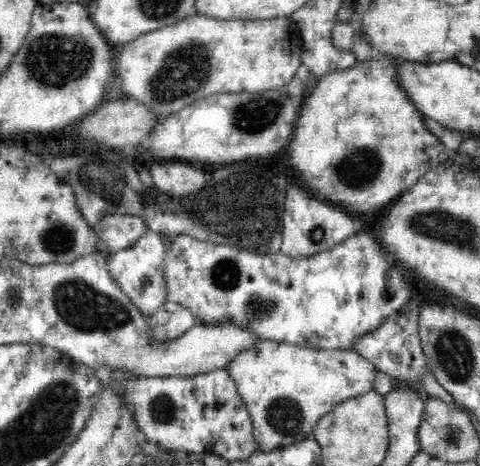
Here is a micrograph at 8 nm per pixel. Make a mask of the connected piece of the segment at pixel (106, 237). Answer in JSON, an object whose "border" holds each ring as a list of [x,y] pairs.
{"border":[[[117,213],[105,215],[93,229],[98,236],[97,249],[115,255],[118,249],[128,248],[143,237],[148,226],[140,216]]]}

